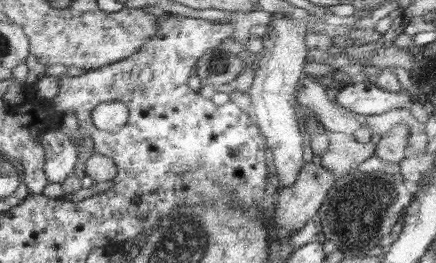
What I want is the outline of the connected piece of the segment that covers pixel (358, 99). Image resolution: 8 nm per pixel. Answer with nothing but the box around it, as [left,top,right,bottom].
[338,81,413,116]

